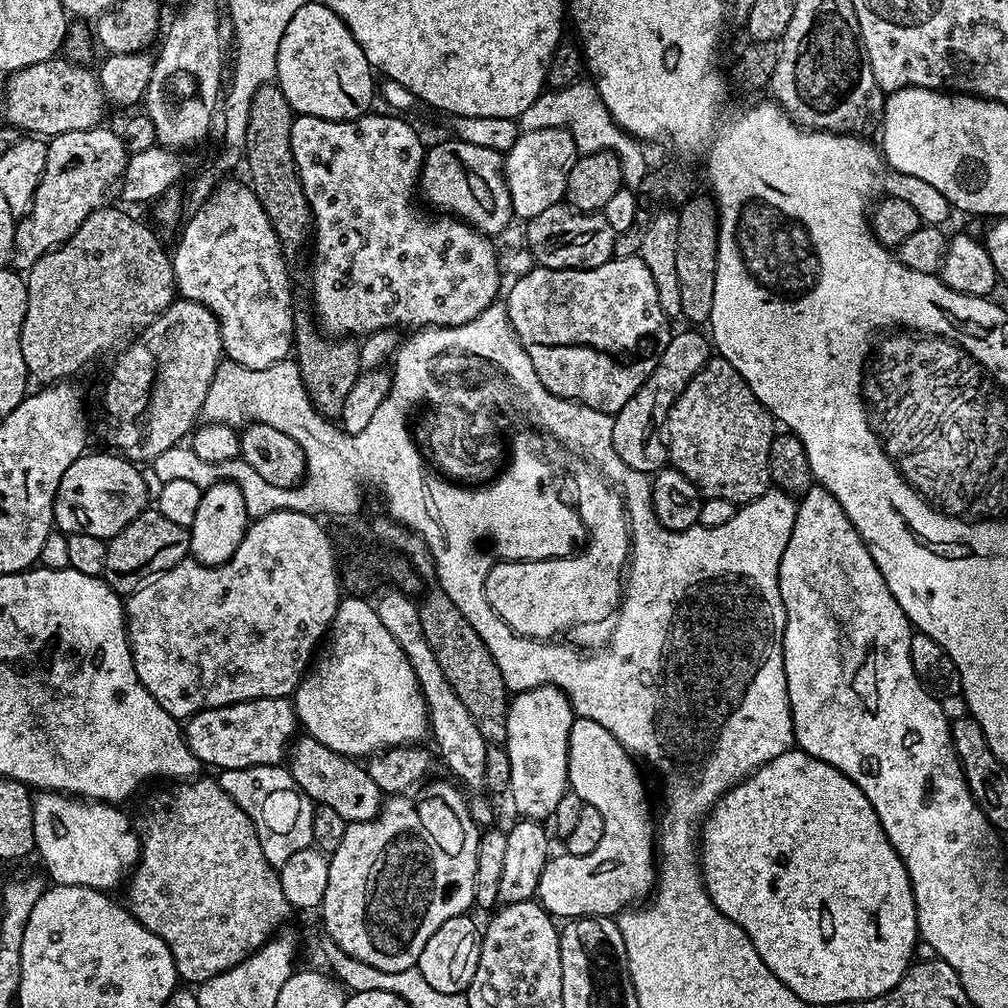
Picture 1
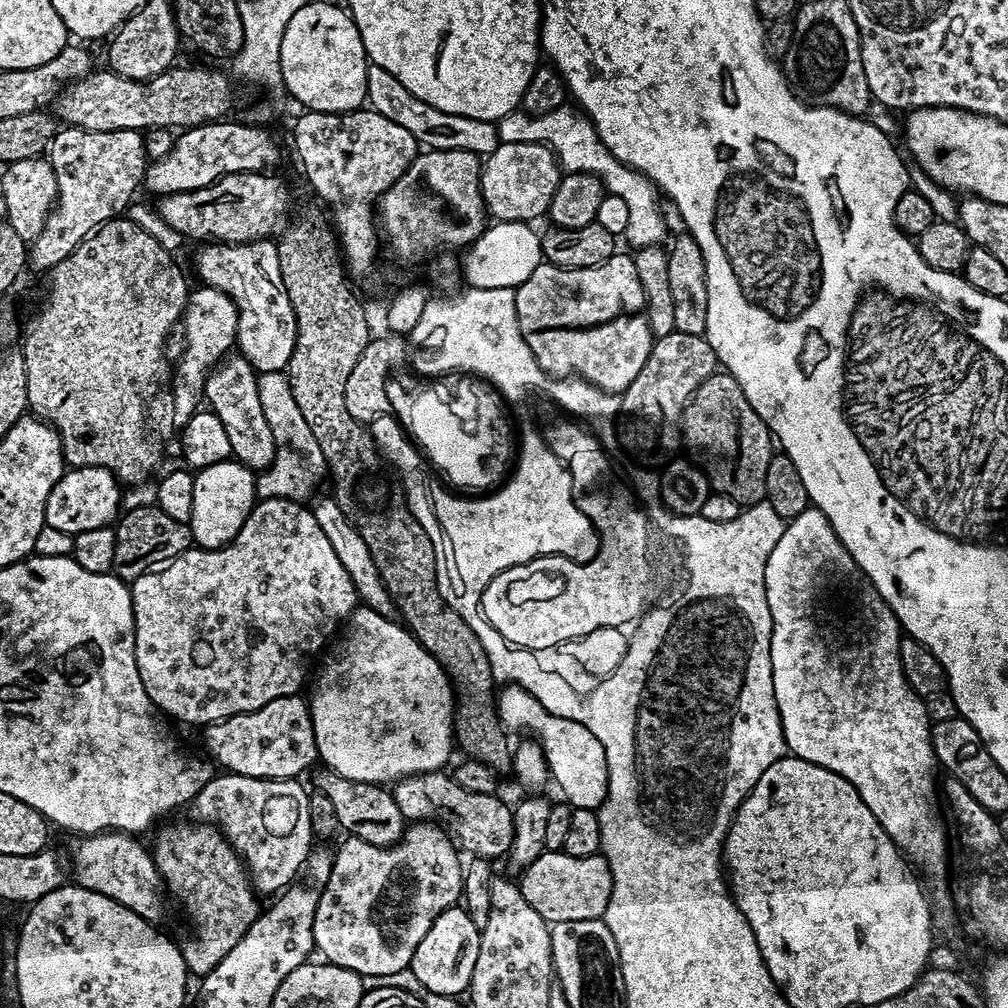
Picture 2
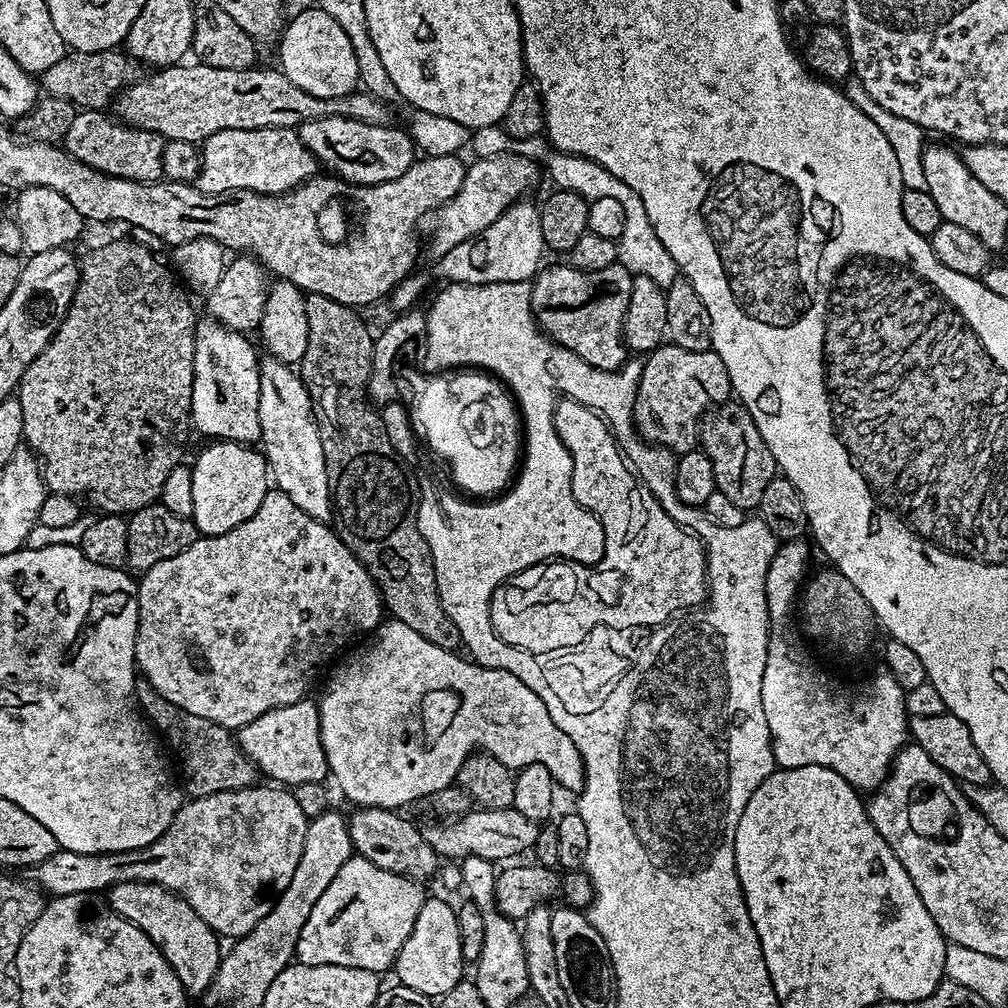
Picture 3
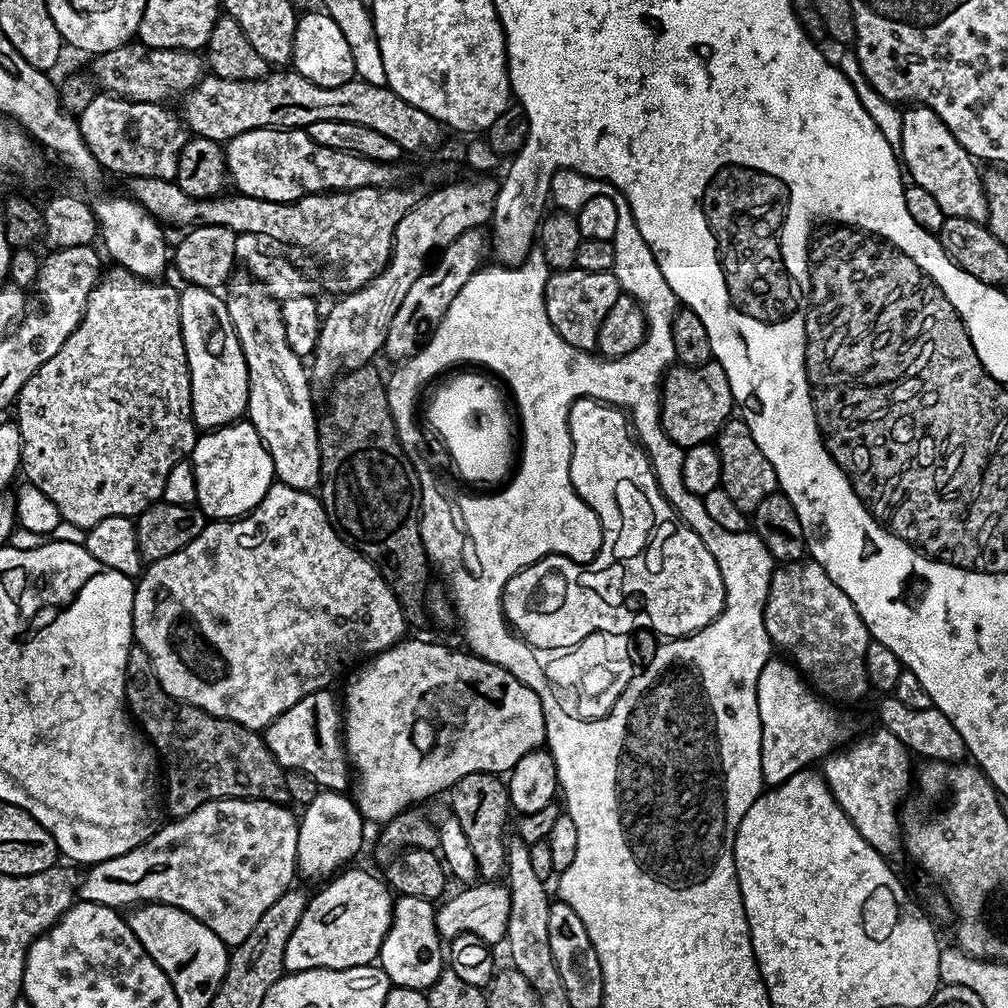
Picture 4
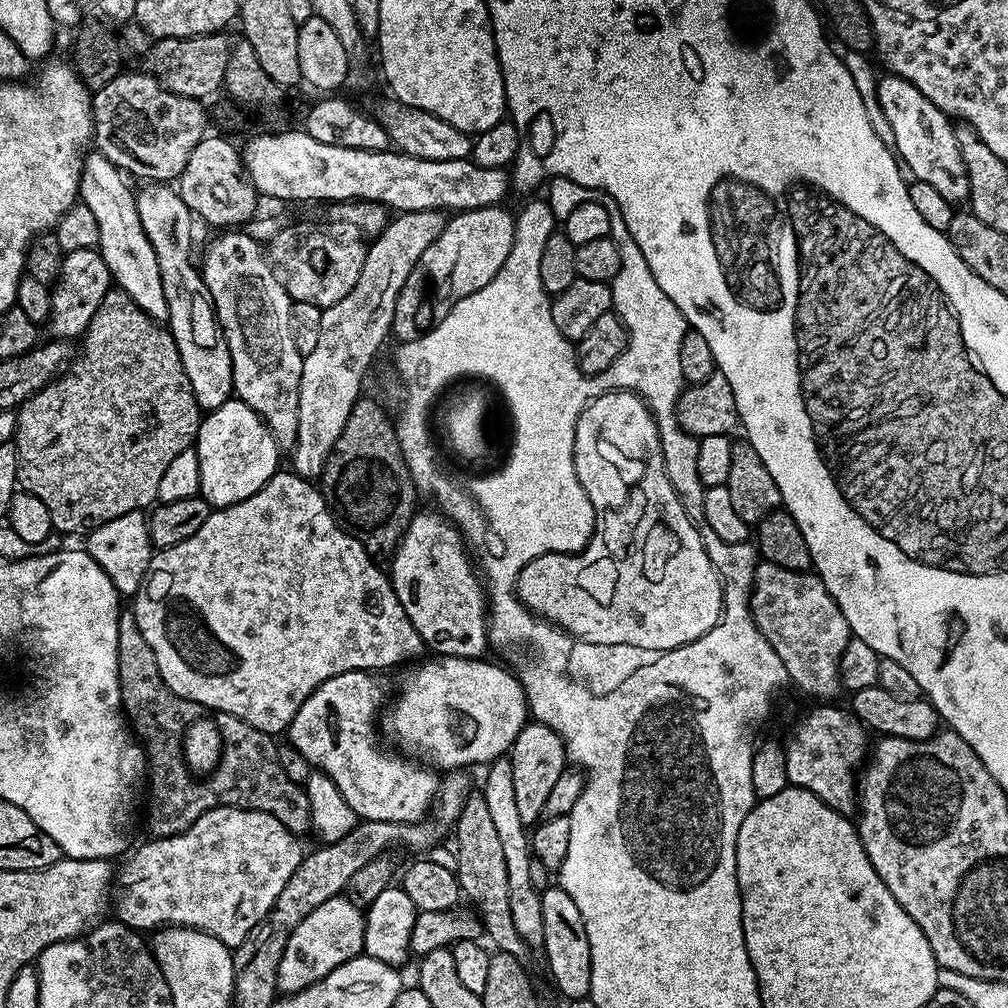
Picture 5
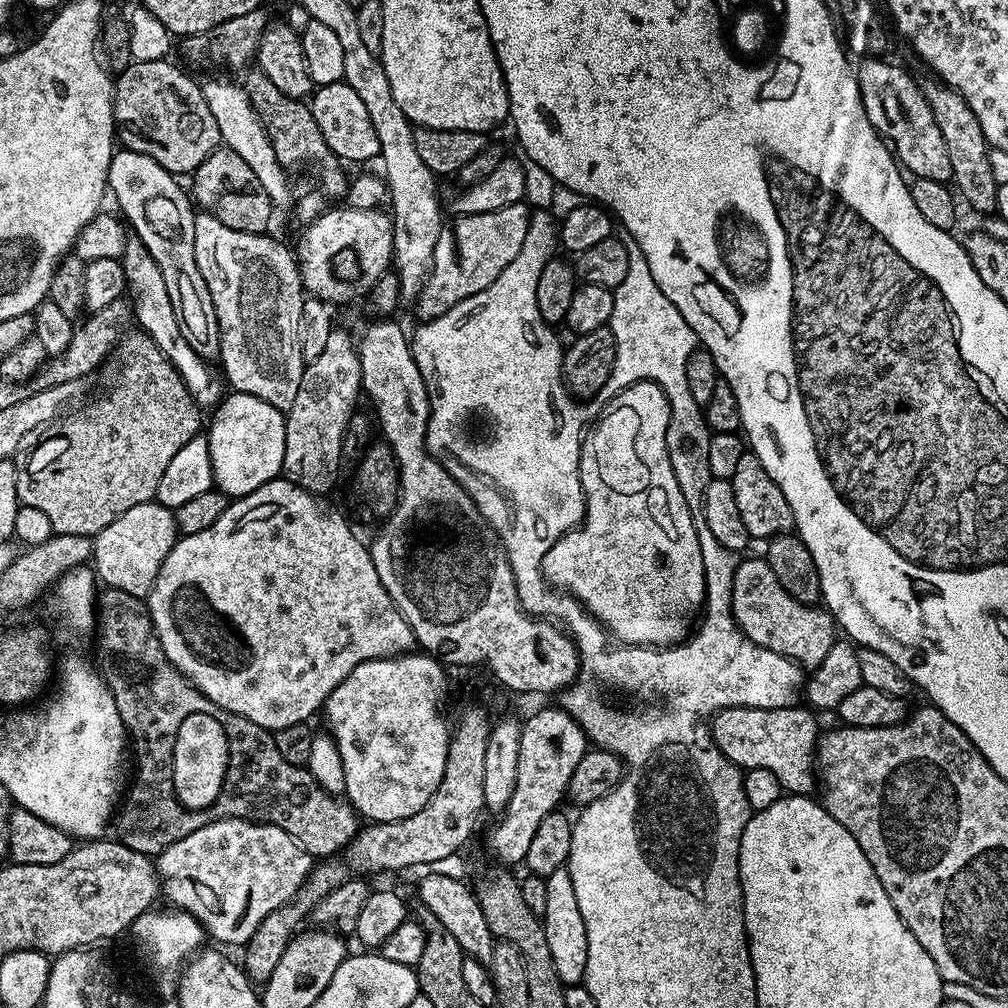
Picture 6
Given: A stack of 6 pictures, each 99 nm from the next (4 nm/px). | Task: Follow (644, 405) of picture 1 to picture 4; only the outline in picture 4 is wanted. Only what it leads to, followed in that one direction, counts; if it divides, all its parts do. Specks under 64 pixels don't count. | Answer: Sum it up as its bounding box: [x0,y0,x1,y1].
[660,362,734,448]

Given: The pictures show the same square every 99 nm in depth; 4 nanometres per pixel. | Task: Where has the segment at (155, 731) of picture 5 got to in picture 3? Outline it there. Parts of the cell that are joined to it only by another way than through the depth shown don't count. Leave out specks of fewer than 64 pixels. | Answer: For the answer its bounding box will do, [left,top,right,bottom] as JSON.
[136,678,258,797]

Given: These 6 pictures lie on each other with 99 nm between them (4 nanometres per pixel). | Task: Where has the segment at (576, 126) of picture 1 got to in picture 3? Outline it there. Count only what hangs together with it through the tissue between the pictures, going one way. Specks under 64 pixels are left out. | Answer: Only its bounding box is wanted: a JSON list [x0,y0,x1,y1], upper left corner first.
[470,123,678,290]

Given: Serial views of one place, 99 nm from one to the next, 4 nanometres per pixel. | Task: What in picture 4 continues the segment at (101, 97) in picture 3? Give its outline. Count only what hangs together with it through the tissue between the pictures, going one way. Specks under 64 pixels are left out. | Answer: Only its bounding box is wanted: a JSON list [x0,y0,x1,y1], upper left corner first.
[90,42,206,102]

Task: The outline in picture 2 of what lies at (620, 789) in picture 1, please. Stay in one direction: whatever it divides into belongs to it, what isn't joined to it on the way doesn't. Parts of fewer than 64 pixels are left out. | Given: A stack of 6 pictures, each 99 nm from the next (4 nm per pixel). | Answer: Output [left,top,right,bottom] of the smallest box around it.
[495,684,612,925]

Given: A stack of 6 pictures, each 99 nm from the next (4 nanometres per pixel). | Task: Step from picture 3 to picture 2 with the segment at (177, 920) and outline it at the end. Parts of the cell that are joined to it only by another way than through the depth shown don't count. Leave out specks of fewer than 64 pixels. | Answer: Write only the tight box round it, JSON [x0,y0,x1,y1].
[70,832,166,922]

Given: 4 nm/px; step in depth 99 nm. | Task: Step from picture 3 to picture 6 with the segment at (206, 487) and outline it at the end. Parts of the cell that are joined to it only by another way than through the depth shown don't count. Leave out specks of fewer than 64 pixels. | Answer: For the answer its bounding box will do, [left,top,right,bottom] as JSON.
[206,390,286,498]

